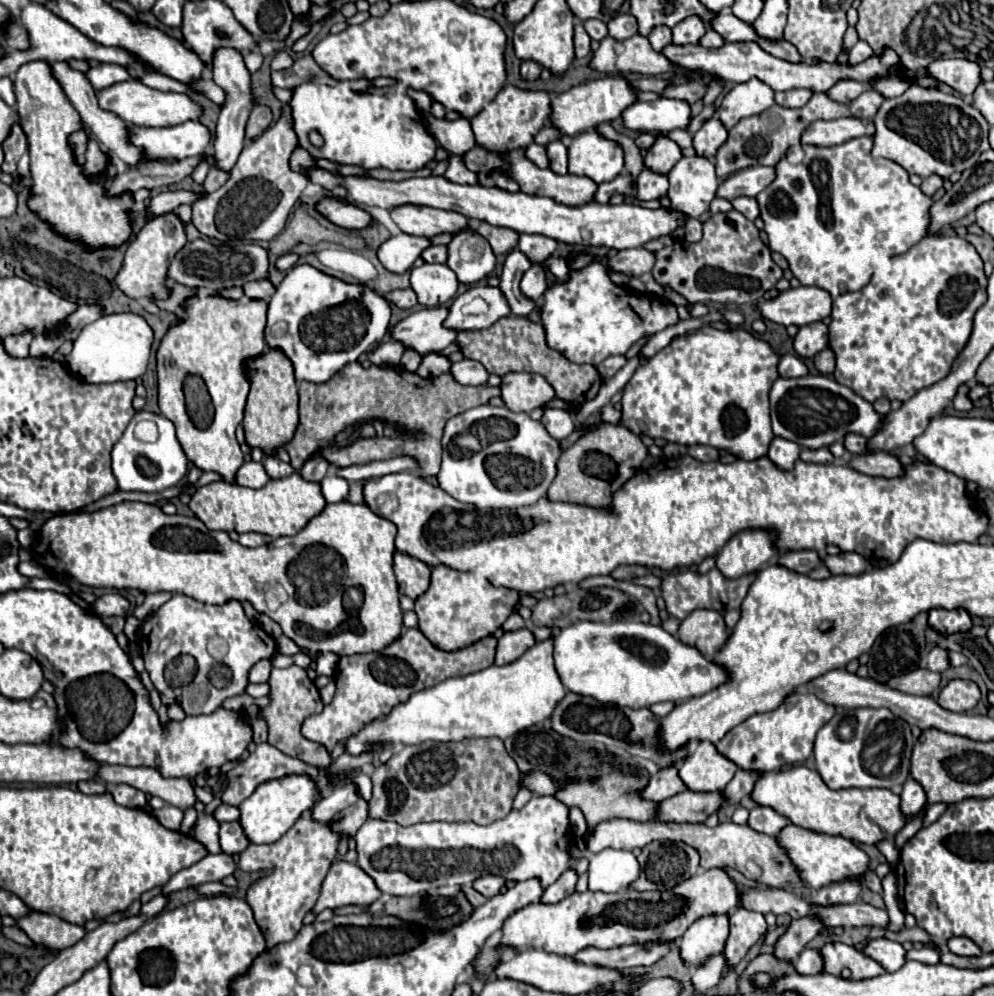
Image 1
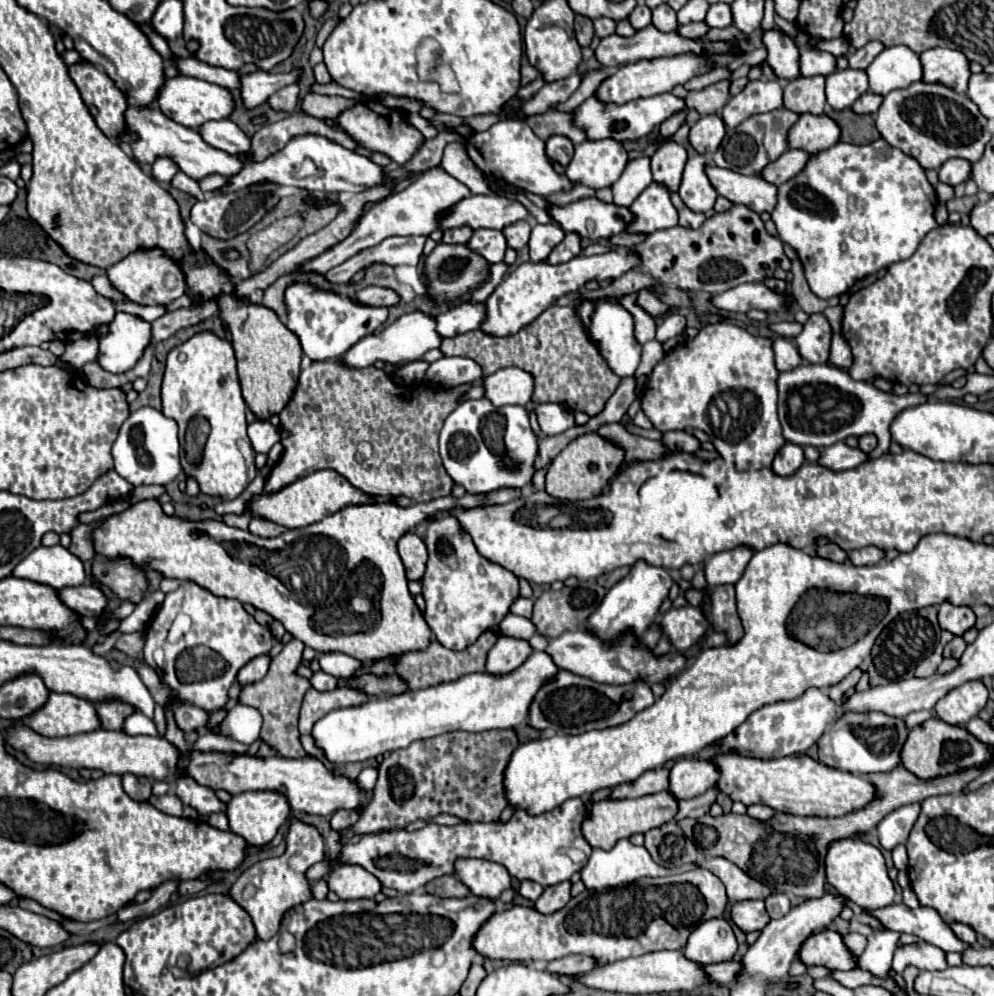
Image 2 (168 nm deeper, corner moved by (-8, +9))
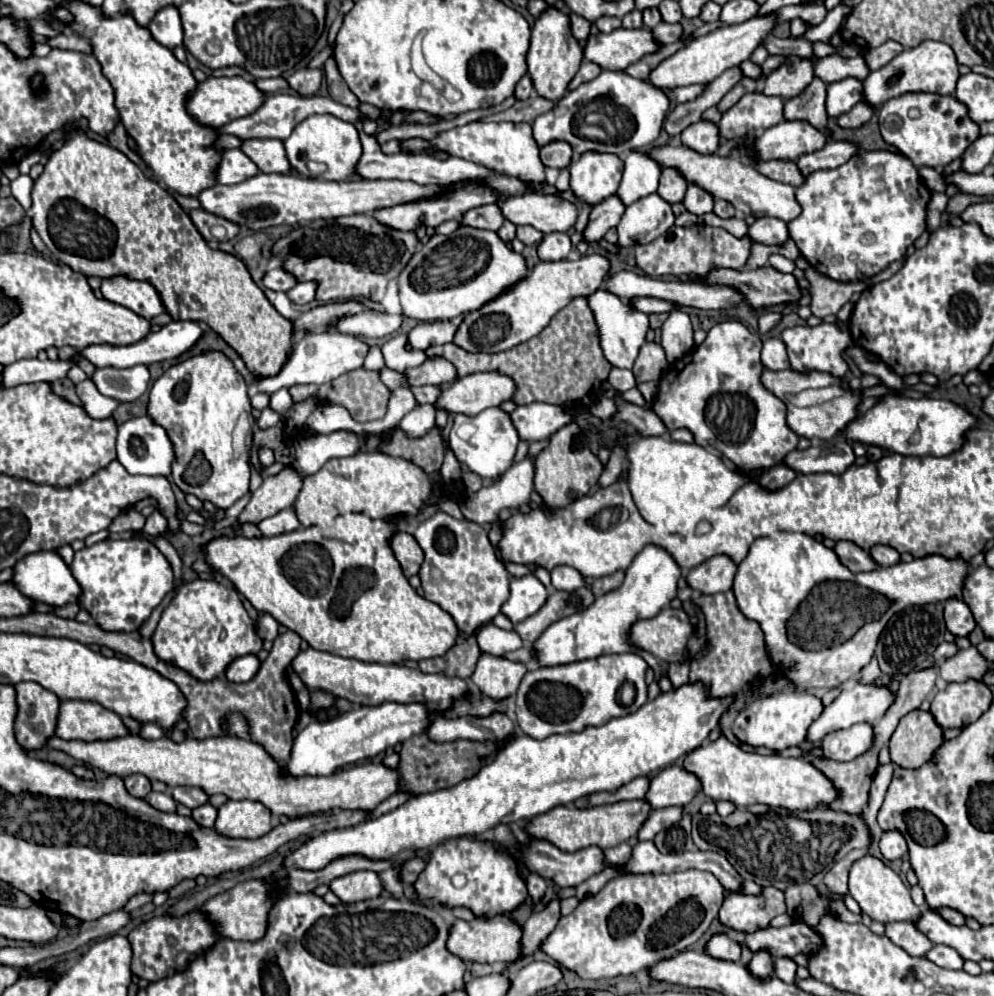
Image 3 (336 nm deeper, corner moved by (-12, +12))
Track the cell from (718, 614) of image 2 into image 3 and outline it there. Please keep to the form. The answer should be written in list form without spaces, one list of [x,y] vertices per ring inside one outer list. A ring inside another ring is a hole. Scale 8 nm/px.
[[[732,590],[710,594],[710,596],[698,596],[694,602],[700,604],[702,612],[706,616],[710,652],[704,660],[692,660],[690,682],[696,682],[696,680],[704,682],[710,688],[712,696],[730,696],[730,694],[736,696],[734,708],[730,708],[730,712],[726,712],[726,716],[722,716],[720,726],[722,726],[728,740],[740,745],[741,742],[732,734],[731,726],[736,714],[744,708],[744,702],[750,696],[770,696],[770,694],[780,692],[784,686],[790,686],[790,684],[786,684],[786,680],[772,680],[770,678],[772,664],[770,664],[770,660],[766,660],[762,630],[758,628],[758,624],[754,624],[752,620],[746,620],[746,616],[742,616],[742,612],[736,606]],[[756,676],[762,676],[762,680],[754,680]],[[724,678],[728,682],[724,682]]]

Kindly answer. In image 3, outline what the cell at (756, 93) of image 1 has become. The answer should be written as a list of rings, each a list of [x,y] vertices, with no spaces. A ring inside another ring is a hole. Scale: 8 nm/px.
[[[762,92],[744,94],[718,122],[720,136],[728,140],[736,140],[752,130],[766,130],[780,120],[784,100],[780,96],[766,96]]]

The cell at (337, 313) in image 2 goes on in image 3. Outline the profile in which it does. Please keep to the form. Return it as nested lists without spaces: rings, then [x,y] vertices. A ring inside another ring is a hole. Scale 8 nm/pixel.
[[[368,310],[368,314],[344,316],[340,318],[330,330],[338,330],[342,334],[352,336],[368,336],[368,338],[382,338],[396,332],[402,324],[402,316],[392,316],[376,310]]]

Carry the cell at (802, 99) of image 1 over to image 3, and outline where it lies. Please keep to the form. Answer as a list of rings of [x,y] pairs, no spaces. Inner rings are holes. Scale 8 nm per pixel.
[[[814,78],[812,84],[798,96],[788,98],[784,102],[784,118],[786,120],[808,120],[816,128],[826,128],[826,82]]]

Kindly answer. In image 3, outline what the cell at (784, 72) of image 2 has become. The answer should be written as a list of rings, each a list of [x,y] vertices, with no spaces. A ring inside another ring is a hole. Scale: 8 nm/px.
[[[786,56],[784,62],[766,78],[762,92],[768,96],[782,96],[784,100],[798,96],[814,78],[812,60],[802,56]]]

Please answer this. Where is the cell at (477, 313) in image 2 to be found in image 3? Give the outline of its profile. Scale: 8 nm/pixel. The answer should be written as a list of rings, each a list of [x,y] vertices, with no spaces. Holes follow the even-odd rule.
[[[450,320],[422,322],[410,332],[408,342],[412,344],[414,350],[426,350],[428,346],[434,346],[434,344],[452,342],[456,336],[456,330],[458,330],[458,326],[452,326]]]

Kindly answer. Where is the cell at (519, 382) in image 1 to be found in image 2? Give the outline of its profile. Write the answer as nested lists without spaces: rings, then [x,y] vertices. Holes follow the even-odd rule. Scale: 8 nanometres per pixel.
[[[506,367],[484,377],[484,397],[494,407],[526,405],[532,399],[534,379],[518,367]]]

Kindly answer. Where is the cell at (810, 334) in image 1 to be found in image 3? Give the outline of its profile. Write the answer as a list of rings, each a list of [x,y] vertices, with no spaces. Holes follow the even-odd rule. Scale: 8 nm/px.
[[[820,322],[814,328],[810,328],[810,326],[786,328],[782,332],[782,340],[788,348],[792,370],[798,370],[798,372],[802,372],[802,370],[822,370],[822,372],[830,372],[838,378],[846,378],[848,364],[844,360],[844,350],[848,348],[848,344],[852,344],[848,330],[840,330],[836,324]]]

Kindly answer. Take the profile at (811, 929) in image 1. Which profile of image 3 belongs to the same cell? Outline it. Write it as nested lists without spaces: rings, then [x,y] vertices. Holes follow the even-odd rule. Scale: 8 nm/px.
[[[756,950],[746,968],[750,970],[752,976],[756,976],[760,980],[768,980],[774,976],[774,960],[776,958],[768,950]]]

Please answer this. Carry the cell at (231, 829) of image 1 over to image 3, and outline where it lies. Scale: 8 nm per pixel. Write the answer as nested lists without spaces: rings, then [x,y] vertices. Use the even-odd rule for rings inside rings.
[[[204,804],[204,806],[198,806],[192,810],[192,818],[204,828],[212,828],[216,822],[216,816],[218,816],[218,810],[210,804]]]

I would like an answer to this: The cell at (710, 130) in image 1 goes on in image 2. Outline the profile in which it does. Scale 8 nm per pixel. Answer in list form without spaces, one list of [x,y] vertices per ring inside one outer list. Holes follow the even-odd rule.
[[[706,115],[706,117],[700,117],[690,127],[688,141],[700,155],[714,153],[724,137],[724,131],[726,131],[726,127],[724,127],[720,115]]]

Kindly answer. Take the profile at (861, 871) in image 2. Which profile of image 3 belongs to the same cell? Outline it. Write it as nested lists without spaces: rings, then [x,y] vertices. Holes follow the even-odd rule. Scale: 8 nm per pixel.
[[[866,854],[852,864],[848,886],[850,886],[850,896],[860,904],[862,912],[868,914],[872,920],[878,920],[882,924],[898,922],[898,920],[914,922],[920,916],[920,908],[914,906],[910,892],[904,886],[904,882],[900,880],[900,876],[884,860],[872,856],[872,854]]]

